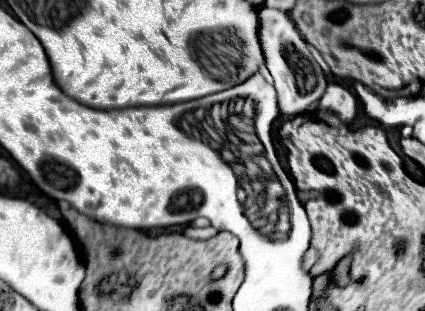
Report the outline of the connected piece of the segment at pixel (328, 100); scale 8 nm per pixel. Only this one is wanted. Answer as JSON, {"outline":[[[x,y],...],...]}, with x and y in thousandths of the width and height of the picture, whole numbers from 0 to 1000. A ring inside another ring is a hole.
{"outline":[[[779,264],[755,322],[755,354],[793,367],[812,399],[826,399],[845,360],[845,322],[831,296]]]}

